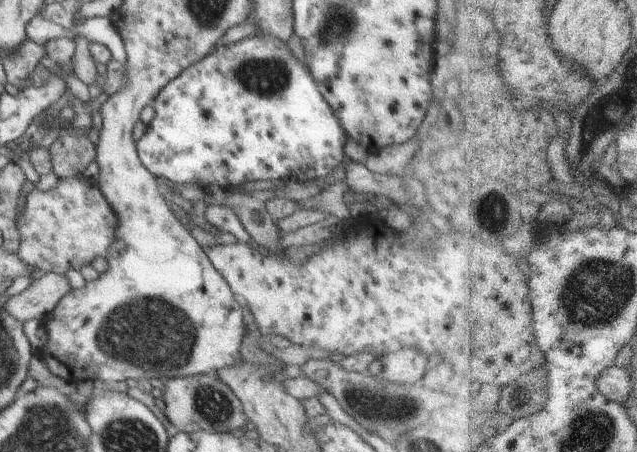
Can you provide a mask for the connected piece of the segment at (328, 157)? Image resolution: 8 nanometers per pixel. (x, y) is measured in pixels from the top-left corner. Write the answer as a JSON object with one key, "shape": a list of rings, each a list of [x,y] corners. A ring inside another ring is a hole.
{"shape":[[[249,36],[241,41],[230,45],[222,45],[219,43],[216,49],[207,54],[203,59],[191,64],[187,69],[184,69],[175,79],[172,79],[160,89],[153,101],[154,118],[147,125],[147,132],[136,142],[136,150],[141,160],[141,163],[157,178],[165,178],[176,184],[193,184],[205,185],[215,184],[221,188],[238,188],[240,183],[248,181],[273,181],[279,175],[279,179],[285,181],[295,179],[298,183],[304,184],[308,179],[324,179],[330,173],[342,164],[343,145],[348,137],[346,130],[342,125],[337,123],[337,117],[333,110],[325,103],[325,99],[319,95],[315,83],[311,81],[309,71],[291,57],[291,53],[287,51],[287,44],[273,36]]]}

